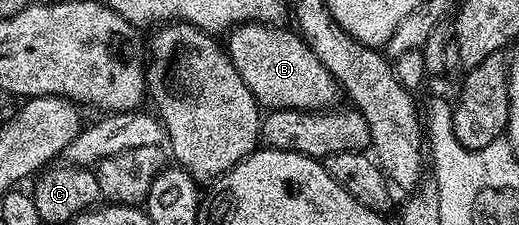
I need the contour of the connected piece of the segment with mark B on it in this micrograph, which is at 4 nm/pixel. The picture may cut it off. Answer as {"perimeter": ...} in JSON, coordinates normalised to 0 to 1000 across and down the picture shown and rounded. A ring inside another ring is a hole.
{"perimeter":[[[480,93],[474,111],[451,116],[435,151],[434,213],[449,298],[457,298],[457,333],[464,333],[472,387],[480,387],[480,404],[509,489],[597,484],[613,493],[640,480],[647,462],[645,427],[655,427],[657,413],[644,333],[626,302],[618,262],[611,262],[611,244],[603,244],[603,227],[566,124],[545,124],[543,107],[503,111],[497,93]]]}

